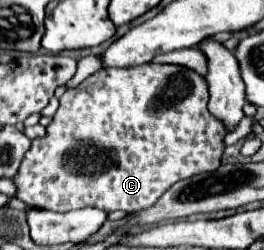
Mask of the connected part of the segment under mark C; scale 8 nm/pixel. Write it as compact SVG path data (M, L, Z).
M142 64L140 68L102 68L80 86L68 88L60 108L46 128L46 136L32 140L16 176L16 198L32 208L68 212L94 206L104 212L138 212L156 200L178 180L220 166L228 128L208 112L206 80L176 64Z

